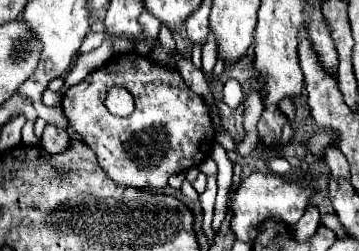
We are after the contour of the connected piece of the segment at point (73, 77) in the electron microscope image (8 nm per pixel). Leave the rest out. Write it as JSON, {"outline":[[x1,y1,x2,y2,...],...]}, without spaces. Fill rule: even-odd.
{"outline":[[105,39,105,41,101,43,101,47,97,47,95,51,79,55,79,57,77,57,77,63,73,65,73,69,65,75,65,87,61,89,61,93,67,91,69,87,77,85,77,83,79,83,83,77,87,77,93,69,97,69,99,65,103,65,111,55,113,55,113,45,111,45,111,41,107,43,107,39]]}

